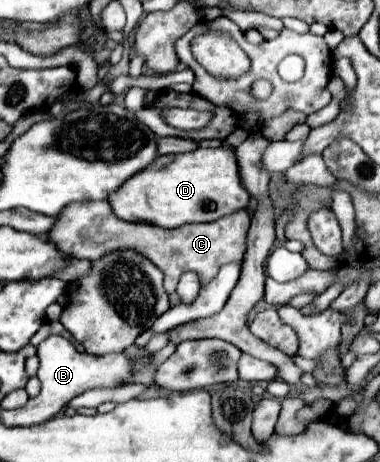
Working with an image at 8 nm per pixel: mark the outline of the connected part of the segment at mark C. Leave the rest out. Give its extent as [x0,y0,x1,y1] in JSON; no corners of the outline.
[45,200,249,294]

